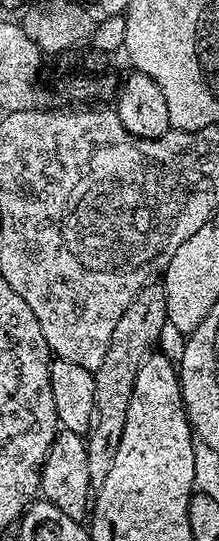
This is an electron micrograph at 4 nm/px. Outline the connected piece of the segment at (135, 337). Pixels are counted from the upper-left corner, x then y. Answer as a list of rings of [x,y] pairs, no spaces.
[[[150,283],[134,299],[125,314],[118,319],[114,327],[106,356],[99,369],[93,370],[95,375],[95,409],[93,427],[87,434],[87,459],[90,460],[90,475],[93,484],[104,481],[114,454],[122,439],[122,430],[126,425],[127,408],[133,395],[134,382],[139,368],[158,345],[162,327],[168,320],[165,291],[161,284]]]

